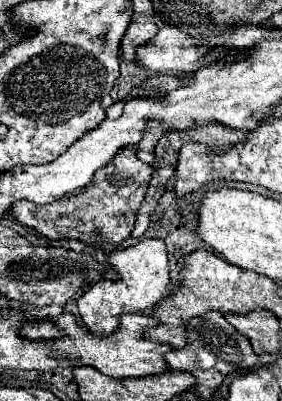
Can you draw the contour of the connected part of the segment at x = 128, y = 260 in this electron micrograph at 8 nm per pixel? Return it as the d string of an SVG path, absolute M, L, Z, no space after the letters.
M148 237L142 239L138 245L128 249L116 249L108 253L108 267L114 269L120 279L100 279L88 287L88 291L78 297L76 305L80 309L82 323L90 327L90 331L100 335L110 335L118 329L118 317L122 313L136 313L142 309L150 309L156 305L164 295L170 291L170 277L168 277L168 255L166 245L162 239Z

